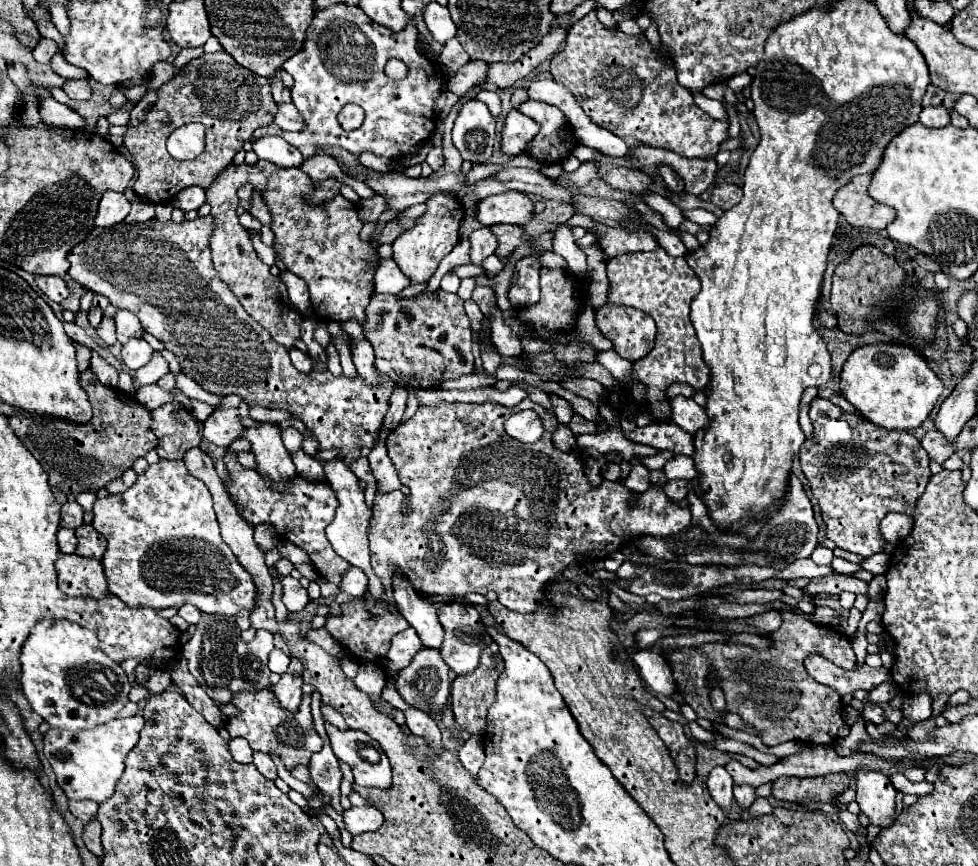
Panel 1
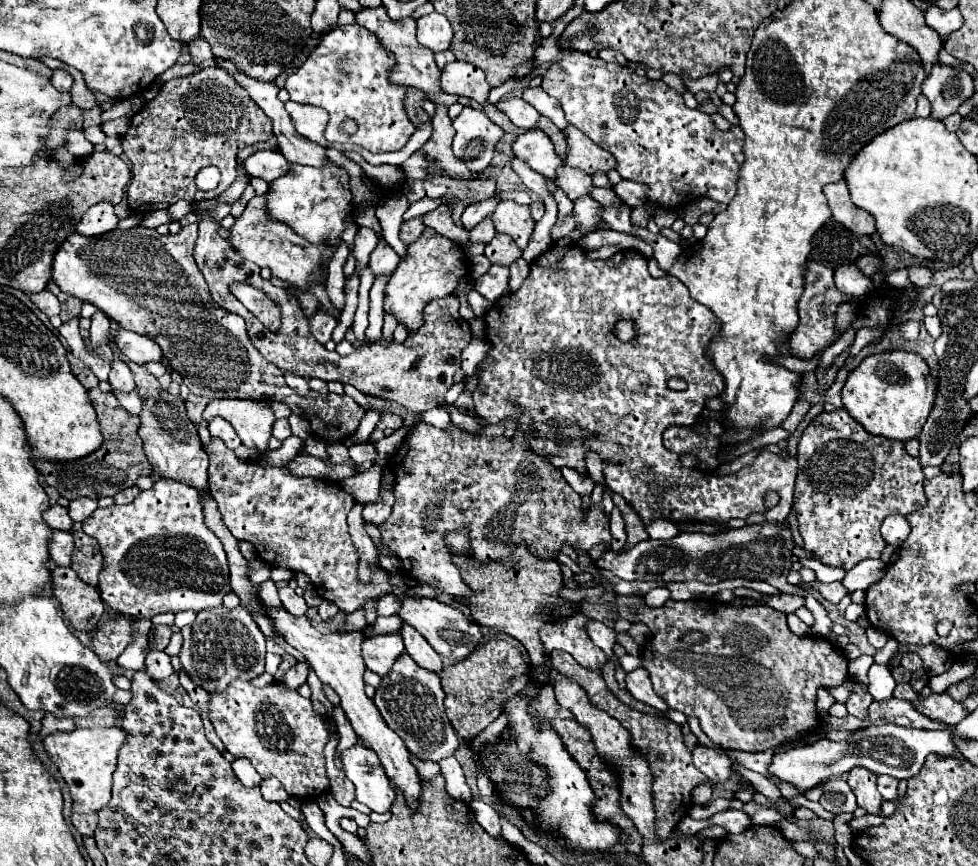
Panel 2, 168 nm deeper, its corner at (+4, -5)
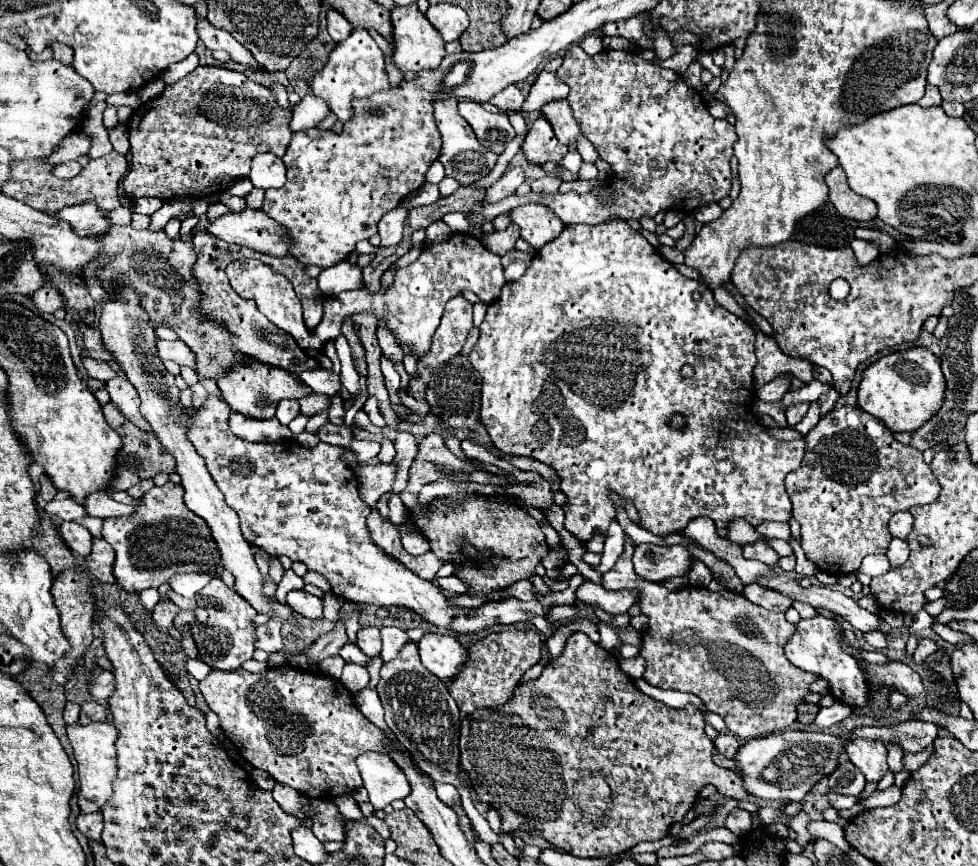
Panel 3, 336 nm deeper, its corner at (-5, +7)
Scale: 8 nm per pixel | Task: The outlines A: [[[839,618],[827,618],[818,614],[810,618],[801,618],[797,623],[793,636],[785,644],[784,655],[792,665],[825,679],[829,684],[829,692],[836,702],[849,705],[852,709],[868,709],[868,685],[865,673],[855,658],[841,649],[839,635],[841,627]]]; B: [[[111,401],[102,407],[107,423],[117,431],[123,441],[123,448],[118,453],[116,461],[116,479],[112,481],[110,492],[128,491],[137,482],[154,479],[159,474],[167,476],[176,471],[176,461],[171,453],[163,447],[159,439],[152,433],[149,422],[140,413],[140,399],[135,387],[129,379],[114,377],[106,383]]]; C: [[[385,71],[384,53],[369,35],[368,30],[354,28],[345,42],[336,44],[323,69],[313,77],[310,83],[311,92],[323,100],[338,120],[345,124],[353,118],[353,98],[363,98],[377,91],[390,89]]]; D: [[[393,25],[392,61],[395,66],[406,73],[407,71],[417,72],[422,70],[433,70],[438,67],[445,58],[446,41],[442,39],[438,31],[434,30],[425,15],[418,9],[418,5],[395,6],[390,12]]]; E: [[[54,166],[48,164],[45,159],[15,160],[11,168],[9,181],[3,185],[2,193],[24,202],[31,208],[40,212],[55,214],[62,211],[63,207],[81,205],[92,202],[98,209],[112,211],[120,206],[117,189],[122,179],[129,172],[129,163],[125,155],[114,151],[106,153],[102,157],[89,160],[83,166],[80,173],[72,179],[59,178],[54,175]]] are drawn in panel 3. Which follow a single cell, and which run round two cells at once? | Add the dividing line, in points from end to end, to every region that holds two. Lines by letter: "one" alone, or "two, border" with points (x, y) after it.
A: one
B: two, border (111, 401), (124, 418), (140, 430), (151, 432)
C: one
D: one
E: one

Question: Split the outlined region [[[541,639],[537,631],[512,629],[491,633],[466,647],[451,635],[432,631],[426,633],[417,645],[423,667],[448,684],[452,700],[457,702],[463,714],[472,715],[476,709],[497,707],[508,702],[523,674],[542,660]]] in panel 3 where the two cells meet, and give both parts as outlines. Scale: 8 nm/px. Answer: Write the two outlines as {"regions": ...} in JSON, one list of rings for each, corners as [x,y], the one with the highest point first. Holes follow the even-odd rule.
{"regions":[[[[504,630],[491,633],[470,646],[470,659],[452,683],[448,691],[452,700],[465,715],[472,715],[476,709],[497,707],[508,702],[523,674],[542,660],[541,635],[533,630]]],[[[436,631],[426,633],[417,645],[423,667],[446,684],[452,683],[470,659],[470,647]]]]}

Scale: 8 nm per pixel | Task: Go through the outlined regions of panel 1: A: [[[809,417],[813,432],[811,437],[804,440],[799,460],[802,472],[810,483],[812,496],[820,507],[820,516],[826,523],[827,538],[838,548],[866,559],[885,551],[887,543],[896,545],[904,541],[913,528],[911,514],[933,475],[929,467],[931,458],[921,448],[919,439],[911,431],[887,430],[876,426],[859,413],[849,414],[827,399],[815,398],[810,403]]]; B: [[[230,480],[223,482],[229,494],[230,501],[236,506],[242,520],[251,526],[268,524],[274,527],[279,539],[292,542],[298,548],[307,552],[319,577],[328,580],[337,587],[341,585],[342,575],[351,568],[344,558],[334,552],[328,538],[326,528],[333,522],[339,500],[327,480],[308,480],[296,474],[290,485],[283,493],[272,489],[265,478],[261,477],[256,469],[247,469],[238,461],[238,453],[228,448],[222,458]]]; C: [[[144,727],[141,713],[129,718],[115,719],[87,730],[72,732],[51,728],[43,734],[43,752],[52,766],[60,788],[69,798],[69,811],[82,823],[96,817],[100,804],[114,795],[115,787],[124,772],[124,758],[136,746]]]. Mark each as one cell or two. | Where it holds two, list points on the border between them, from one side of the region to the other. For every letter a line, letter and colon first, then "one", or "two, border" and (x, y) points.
A: two, border (910, 515), (906, 512), (890, 511), (879, 522), (879, 530), (887, 542)
B: one
C: two, border (70, 800), (90, 799), (99, 804)

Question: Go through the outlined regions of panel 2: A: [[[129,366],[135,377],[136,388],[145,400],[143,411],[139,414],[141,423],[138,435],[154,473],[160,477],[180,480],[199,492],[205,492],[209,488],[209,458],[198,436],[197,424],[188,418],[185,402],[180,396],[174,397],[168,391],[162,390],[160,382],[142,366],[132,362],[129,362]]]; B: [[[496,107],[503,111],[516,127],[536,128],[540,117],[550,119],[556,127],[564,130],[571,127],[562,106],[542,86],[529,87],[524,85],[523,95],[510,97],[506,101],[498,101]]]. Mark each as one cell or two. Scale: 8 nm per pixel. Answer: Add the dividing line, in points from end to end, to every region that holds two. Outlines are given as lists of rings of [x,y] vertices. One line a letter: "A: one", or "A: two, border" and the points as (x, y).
A: one
B: two, border (520, 97), (532, 105), (543, 115)

